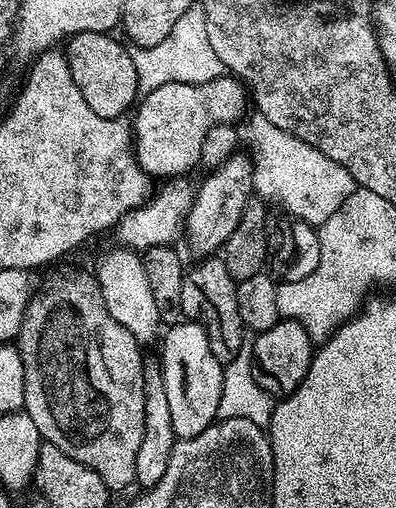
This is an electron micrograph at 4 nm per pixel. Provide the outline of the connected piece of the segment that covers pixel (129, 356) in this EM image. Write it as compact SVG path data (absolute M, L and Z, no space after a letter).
M91 274L80 275L77 279L70 280L65 287L56 287L53 291L46 292L41 299L40 296L33 298L20 326L18 348L25 369L23 410L30 417L33 427L38 429L41 440L58 445L58 449L62 449L62 453L66 453L66 457L74 457L74 461L82 461L82 465L94 469L94 473L98 473L98 477L102 477L102 481L108 486L109 492L124 491L128 486L133 486L136 483L134 461L138 457L138 445L142 445L142 433L144 432L144 369L146 360L140 356L142 345L130 333L130 329L118 325L118 321L114 321L114 317L110 317L110 309L106 309L106 301L102 301L102 293L95 278Z

